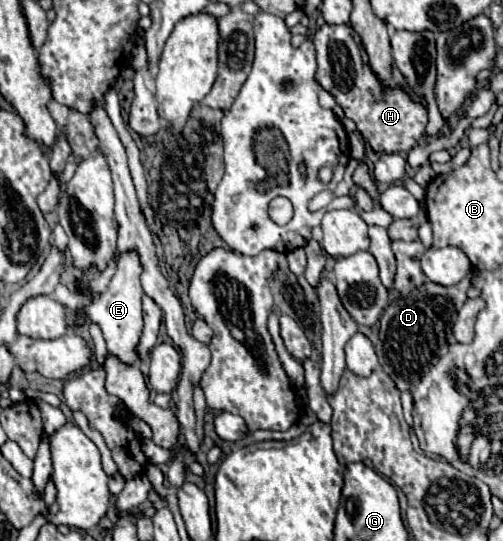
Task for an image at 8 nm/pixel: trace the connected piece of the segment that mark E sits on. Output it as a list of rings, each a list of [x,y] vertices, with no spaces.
[[[125,251],[119,255],[117,259],[117,271],[107,287],[107,291],[99,297],[99,299],[83,299],[79,293],[71,293],[65,285],[57,285],[55,289],[55,299],[61,301],[65,307],[69,309],[79,309],[81,313],[85,313],[91,321],[95,321],[101,331],[103,337],[107,341],[107,349],[109,353],[117,355],[123,363],[135,363],[135,345],[139,341],[139,333],[143,329],[143,319],[141,319],[141,295],[143,295],[143,287],[141,287],[141,277],[143,267],[141,267],[141,259],[137,251]]]

